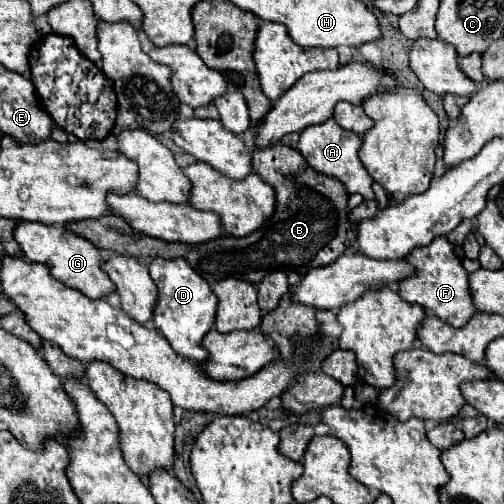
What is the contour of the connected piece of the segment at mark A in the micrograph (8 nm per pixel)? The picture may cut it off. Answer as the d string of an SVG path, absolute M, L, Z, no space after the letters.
M334 118L322 122L322 124L316 124L316 126L308 126L302 134L300 134L300 142L298 142L298 150L300 154L306 158L306 162L326 174L326 176L334 176L334 178L340 178L340 182L344 184L346 192L348 194L362 194L364 200L374 200L374 192L372 192L372 178L370 174L362 168L362 162L358 158L358 150L362 146L362 136L350 132L350 130L344 130L336 124Z

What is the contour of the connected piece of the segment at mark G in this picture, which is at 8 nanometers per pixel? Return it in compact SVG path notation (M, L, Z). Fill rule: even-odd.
M18 222L14 230L14 238L28 260L46 264L52 276L56 276L66 286L72 286L84 292L90 300L98 300L116 292L116 286L108 278L108 274L102 270L102 264L106 260L102 256L102 250L96 248L92 242L72 234L70 230L64 230L64 226L60 228L60 226L48 226L42 222Z

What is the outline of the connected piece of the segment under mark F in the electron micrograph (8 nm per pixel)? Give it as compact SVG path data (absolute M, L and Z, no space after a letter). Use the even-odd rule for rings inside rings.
M440 236L434 238L430 246L416 248L406 256L406 262L410 262L416 268L416 276L410 276L398 284L398 294L408 300L410 304L424 306L430 314L438 316L440 320L448 322L454 328L464 326L478 310L472 304L470 286L468 286L468 272L464 270L460 258L454 254L452 244Z

